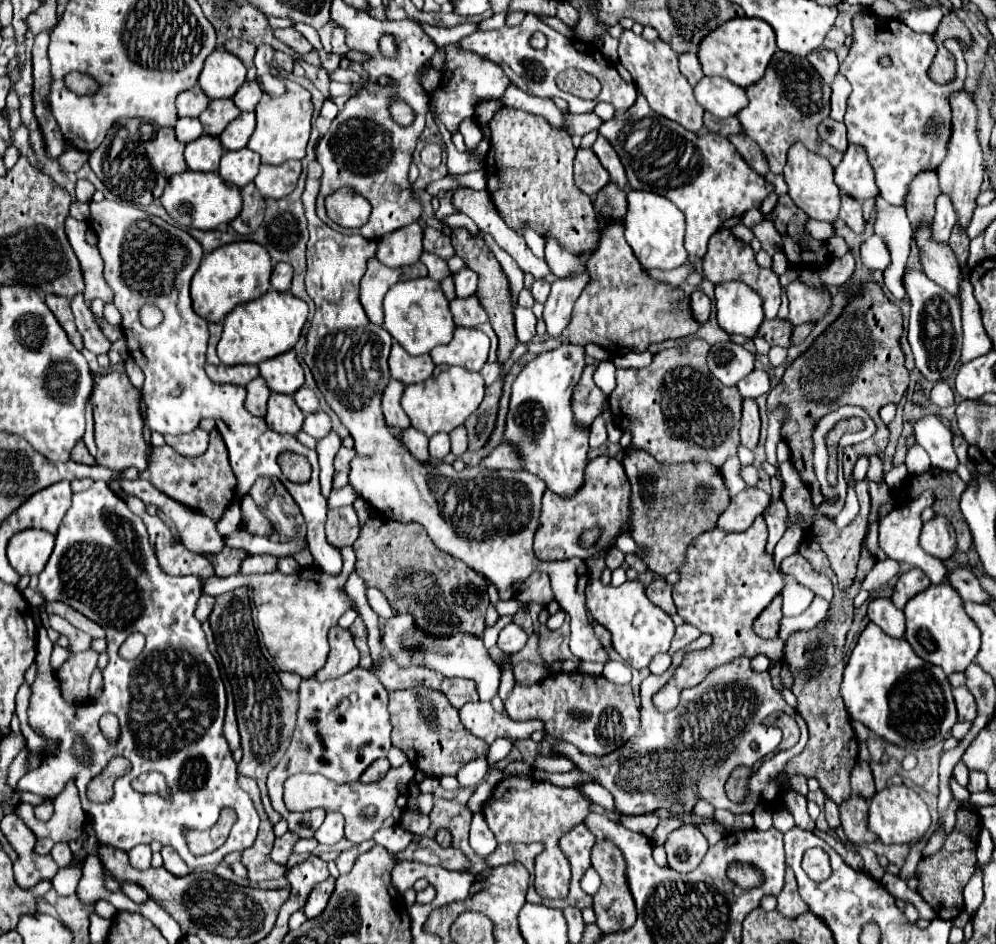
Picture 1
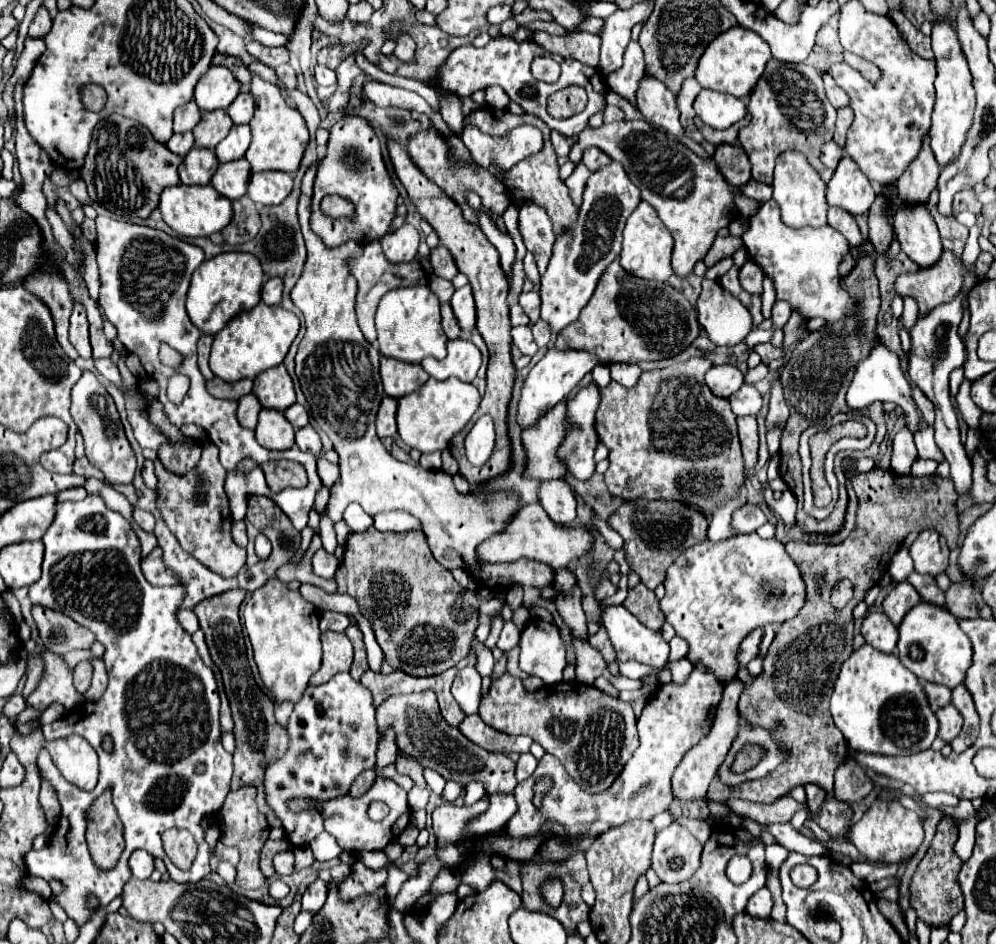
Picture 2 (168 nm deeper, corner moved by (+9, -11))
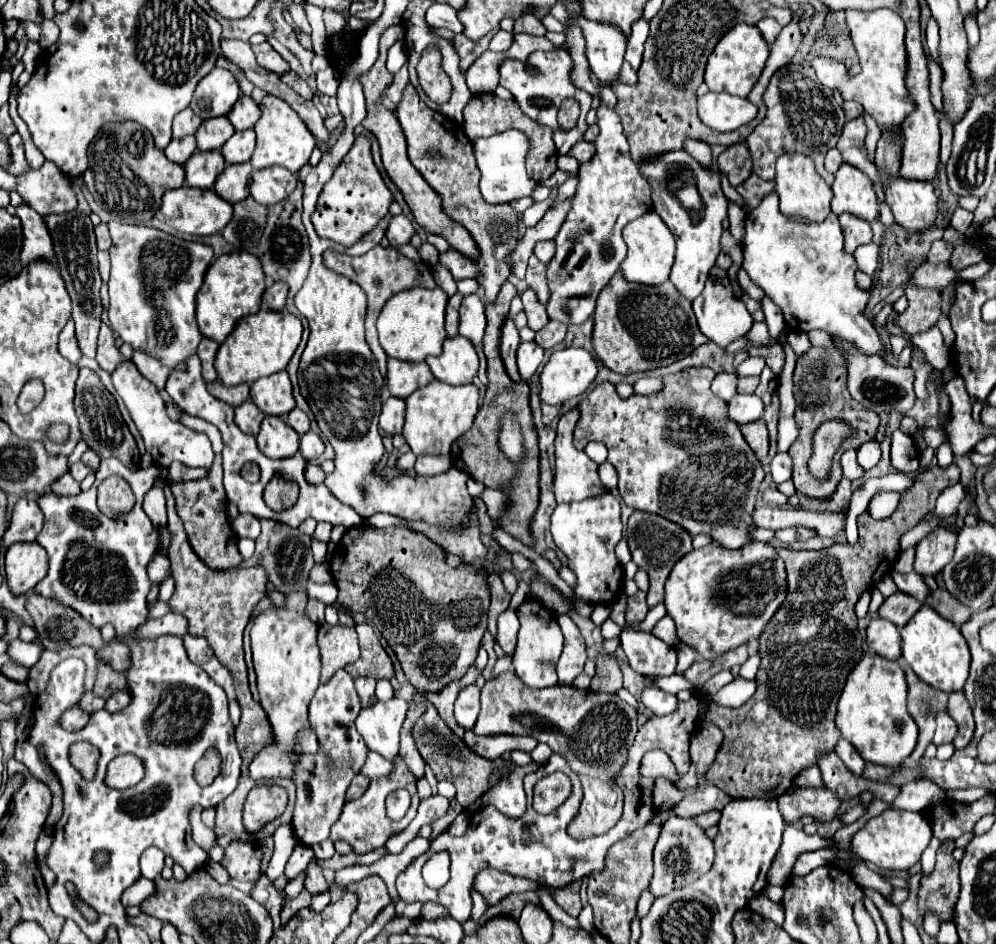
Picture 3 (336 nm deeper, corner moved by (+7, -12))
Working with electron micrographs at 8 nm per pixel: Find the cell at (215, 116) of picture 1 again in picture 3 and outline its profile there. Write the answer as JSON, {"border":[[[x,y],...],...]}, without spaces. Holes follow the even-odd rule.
{"border":[[[217,117],[217,119],[207,119],[201,123],[199,131],[195,133],[197,137],[197,149],[199,151],[213,151],[221,149],[221,145],[235,133],[235,127],[229,123],[227,117]]]}

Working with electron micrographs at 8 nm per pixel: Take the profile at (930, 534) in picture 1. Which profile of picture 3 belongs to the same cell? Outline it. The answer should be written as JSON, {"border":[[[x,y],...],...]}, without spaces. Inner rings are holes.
{"border":[[[935,529],[917,543],[915,571],[919,575],[937,575],[931,571],[943,571],[955,551],[955,533],[949,529]]]}

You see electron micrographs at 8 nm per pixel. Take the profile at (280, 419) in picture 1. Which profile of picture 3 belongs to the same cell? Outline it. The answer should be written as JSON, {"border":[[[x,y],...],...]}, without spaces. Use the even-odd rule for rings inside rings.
{"border":[[[267,415],[261,423],[257,445],[267,457],[291,457],[299,451],[299,435],[289,427],[289,423],[285,423],[283,417]]]}

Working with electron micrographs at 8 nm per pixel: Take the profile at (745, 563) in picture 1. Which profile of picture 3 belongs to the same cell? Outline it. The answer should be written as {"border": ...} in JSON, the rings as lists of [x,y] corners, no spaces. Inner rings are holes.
{"border":[[[751,541],[751,543],[743,545],[741,549],[725,549],[725,547],[721,547],[721,545],[711,543],[711,545],[705,545],[703,549],[691,551],[689,555],[685,555],[685,559],[681,559],[681,563],[677,563],[677,567],[673,567],[673,571],[671,571],[671,575],[669,575],[667,583],[665,583],[665,607],[667,607],[669,617],[671,617],[671,619],[675,621],[675,625],[677,625],[677,637],[679,637],[685,645],[689,645],[691,649],[695,649],[695,651],[699,653],[701,659],[715,661],[715,659],[721,657],[723,653],[727,653],[727,651],[731,651],[731,649],[737,649],[741,643],[747,643],[749,637],[759,637],[761,631],[765,629],[765,625],[773,619],[773,615],[777,613],[777,609],[779,609],[781,603],[785,601],[787,591],[789,591],[789,587],[787,587],[787,571],[785,571],[785,563],[783,563],[783,559],[777,555],[777,549],[775,549],[771,543]]]}

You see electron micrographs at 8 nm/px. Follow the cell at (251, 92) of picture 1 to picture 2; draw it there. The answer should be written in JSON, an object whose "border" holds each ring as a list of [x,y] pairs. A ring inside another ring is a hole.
{"border":[[[241,92],[239,98],[227,108],[227,114],[235,124],[249,124],[255,112],[255,98],[249,92]]]}

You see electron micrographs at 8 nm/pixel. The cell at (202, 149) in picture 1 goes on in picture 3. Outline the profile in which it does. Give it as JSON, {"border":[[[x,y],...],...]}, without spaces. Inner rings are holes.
{"border":[[[195,151],[185,167],[185,183],[189,187],[211,189],[217,175],[225,169],[225,159],[219,151]]]}

